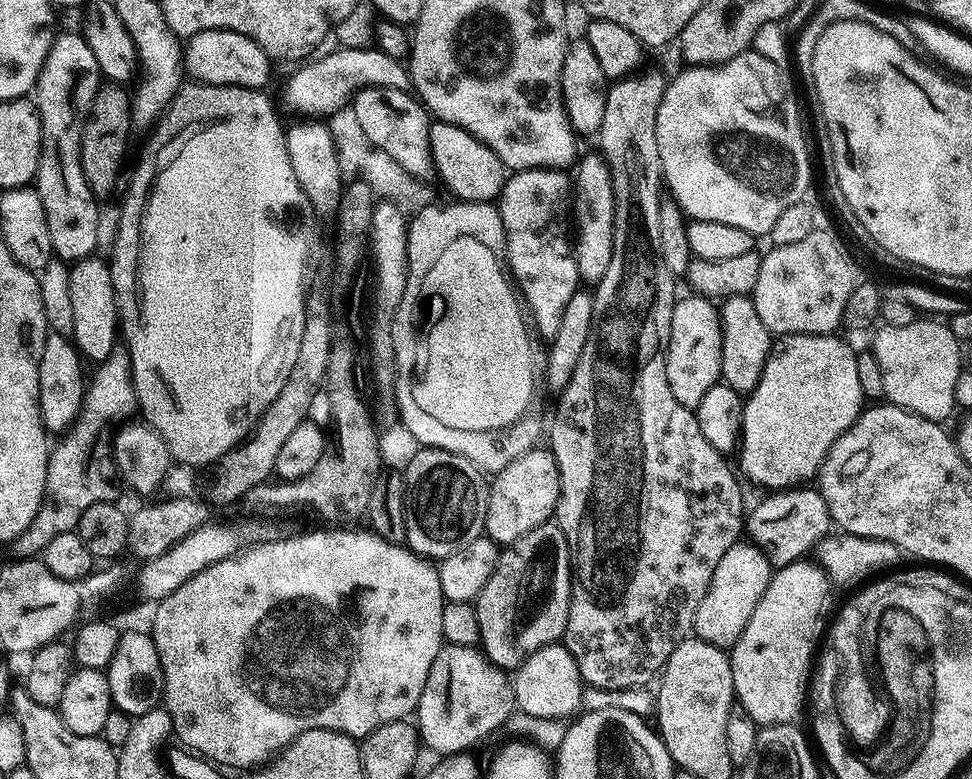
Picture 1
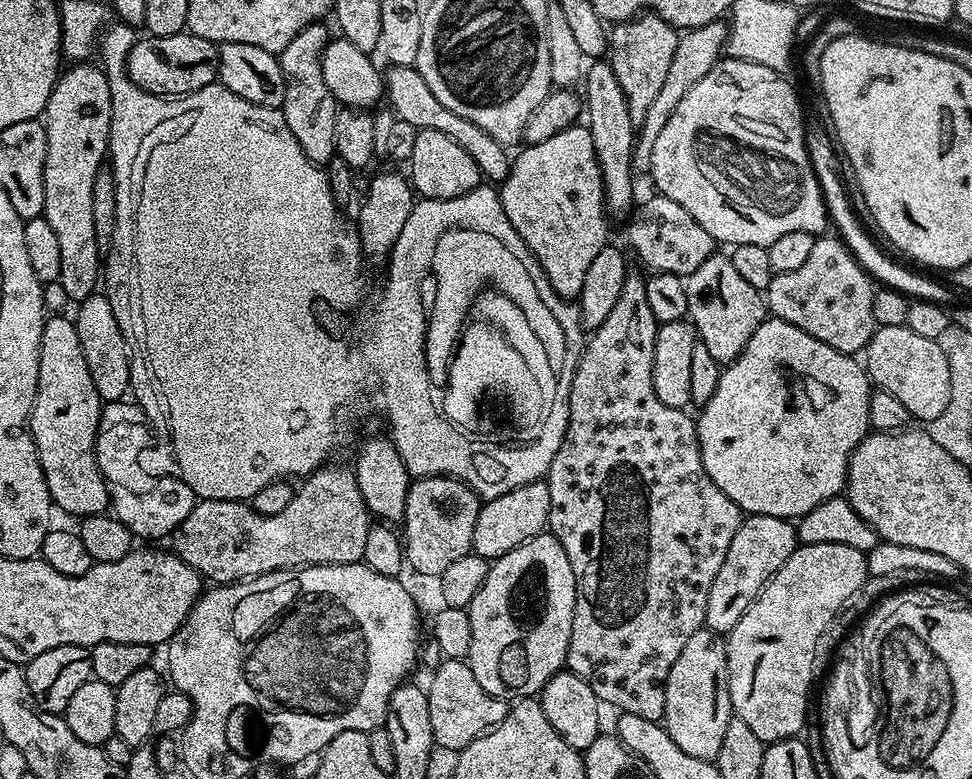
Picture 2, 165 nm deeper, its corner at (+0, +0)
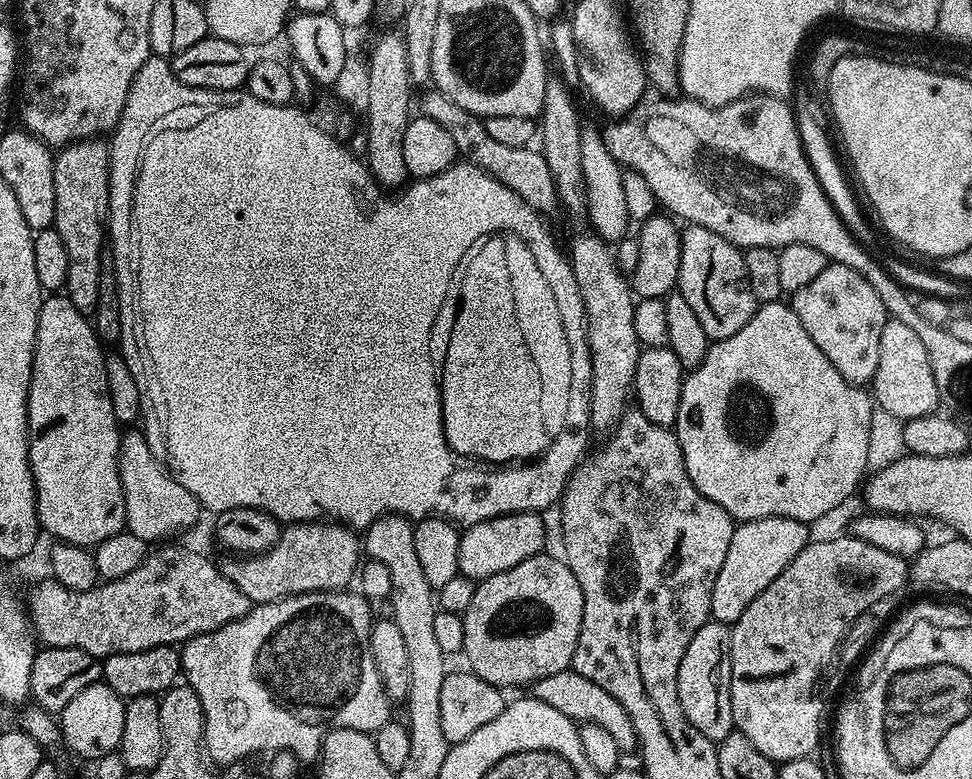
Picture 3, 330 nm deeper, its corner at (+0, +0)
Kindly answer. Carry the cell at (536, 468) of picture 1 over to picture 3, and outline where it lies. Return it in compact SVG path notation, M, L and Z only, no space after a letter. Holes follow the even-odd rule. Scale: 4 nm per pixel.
M515 512L467 525L460 532L458 542L459 575L479 582L518 566L518 562L526 562L526 558L541 555L545 551L544 539L548 536L544 518L539 512Z

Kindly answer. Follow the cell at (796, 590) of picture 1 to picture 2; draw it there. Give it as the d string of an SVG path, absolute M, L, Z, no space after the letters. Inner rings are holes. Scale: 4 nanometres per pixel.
M834 542L821 544L800 544L782 562L782 566L764 584L758 598L738 618L738 626L726 633L728 645L728 693L733 713L762 738L764 745L776 744L779 740L799 737L809 719L808 691L814 686L809 675L812 666L814 645L822 630L829 625L842 602L854 590L868 580L868 557L854 550L854 546L842 546Z

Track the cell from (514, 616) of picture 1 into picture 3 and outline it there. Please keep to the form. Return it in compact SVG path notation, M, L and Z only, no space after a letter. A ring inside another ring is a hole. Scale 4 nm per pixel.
M548 555L531 556L510 570L502 570L502 574L494 574L494 578L479 581L469 608L463 612L465 640L462 656L468 659L467 667L478 678L501 690L516 688L519 684L531 686L550 674L571 669L578 634L582 630L582 586L578 586L578 578L574 578L567 562L559 555Z

